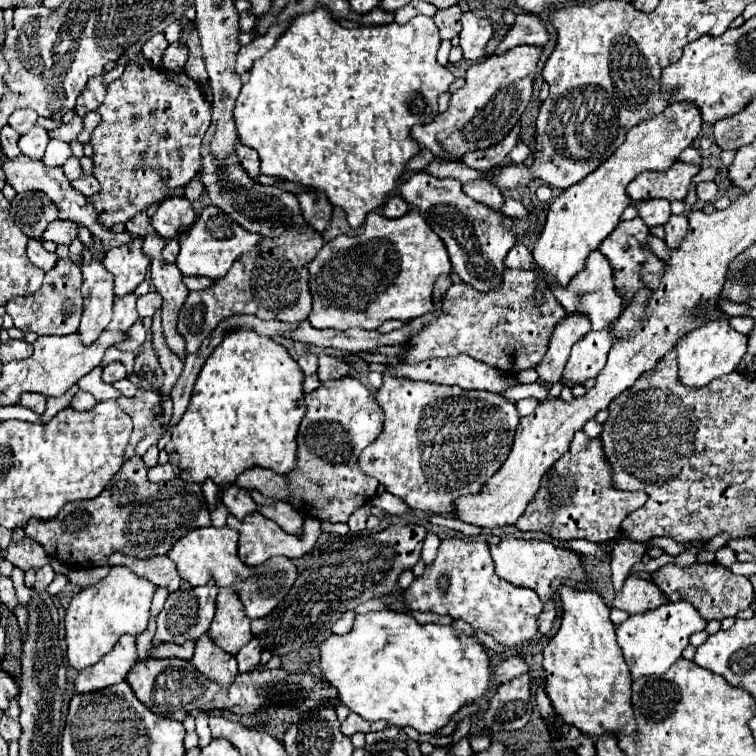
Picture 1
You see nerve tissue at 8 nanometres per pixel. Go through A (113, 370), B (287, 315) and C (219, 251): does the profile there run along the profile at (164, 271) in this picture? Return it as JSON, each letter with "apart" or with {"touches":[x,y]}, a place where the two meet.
{"A":"apart","B":{"touches":[177,323]},"C":{"touches":[178,268]}}

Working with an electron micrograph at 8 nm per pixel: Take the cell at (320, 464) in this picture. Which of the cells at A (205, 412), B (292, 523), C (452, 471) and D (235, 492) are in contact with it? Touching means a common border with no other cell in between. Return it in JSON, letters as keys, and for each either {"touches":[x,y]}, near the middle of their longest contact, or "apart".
{"A":{"touches":[296,449]},"B":{"touches":[294,507]},"C":{"touches":[372,441]},"D":{"touches":[240,486]}}

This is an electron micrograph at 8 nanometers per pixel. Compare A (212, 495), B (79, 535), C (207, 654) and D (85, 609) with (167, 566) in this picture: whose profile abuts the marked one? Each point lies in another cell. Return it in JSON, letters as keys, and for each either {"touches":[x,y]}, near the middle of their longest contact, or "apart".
{"A":"apart","B":{"touches":[133,555]},"C":"apart","D":{"touches":[136,573]}}

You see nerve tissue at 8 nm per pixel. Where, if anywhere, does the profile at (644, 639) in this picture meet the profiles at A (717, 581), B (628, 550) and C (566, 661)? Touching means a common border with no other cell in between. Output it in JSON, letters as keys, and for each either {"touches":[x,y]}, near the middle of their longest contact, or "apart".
{"A":{"touches":[692,605]},"B":"apart","C":{"touches":[622,653]}}

